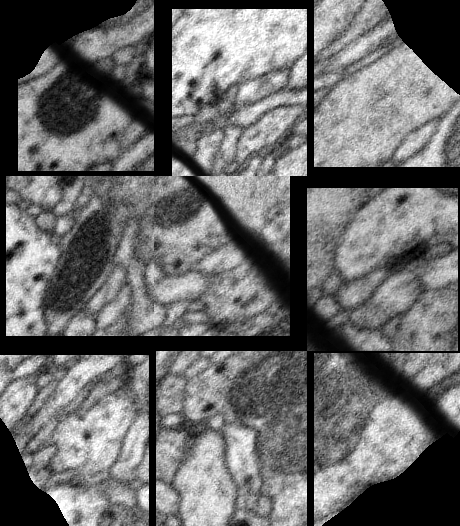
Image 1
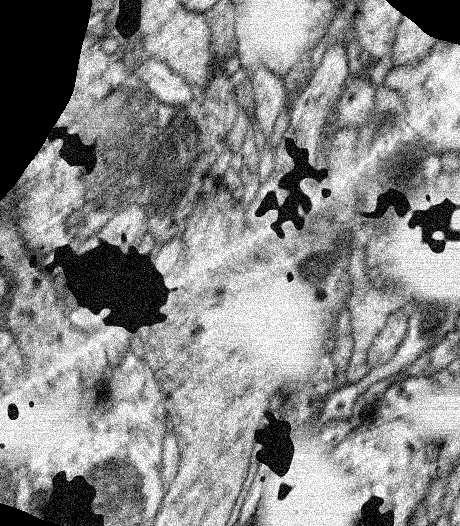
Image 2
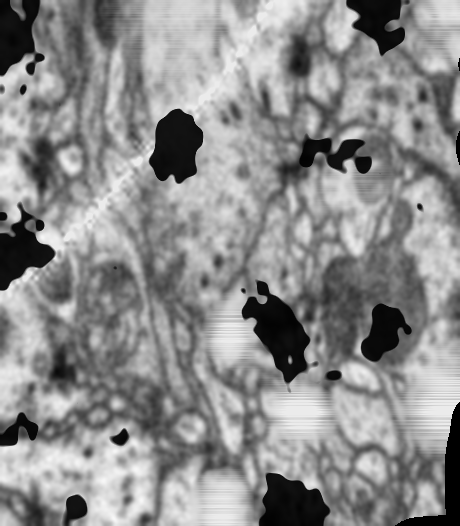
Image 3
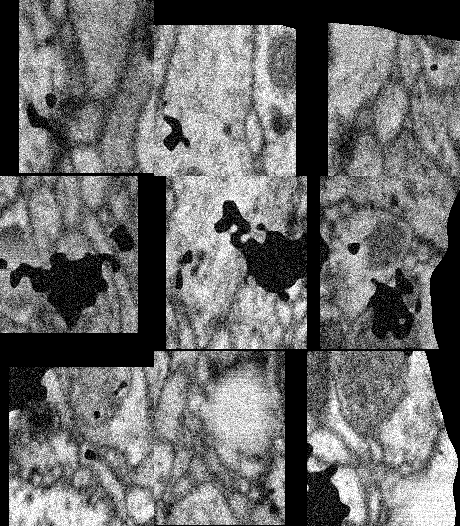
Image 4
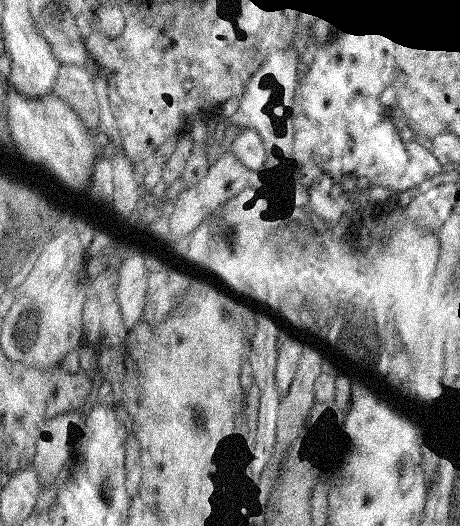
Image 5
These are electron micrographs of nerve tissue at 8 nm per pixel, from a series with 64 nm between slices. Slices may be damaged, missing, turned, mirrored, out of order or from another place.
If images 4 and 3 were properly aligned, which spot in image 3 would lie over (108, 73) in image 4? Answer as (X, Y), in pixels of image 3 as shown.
(74, 73)

